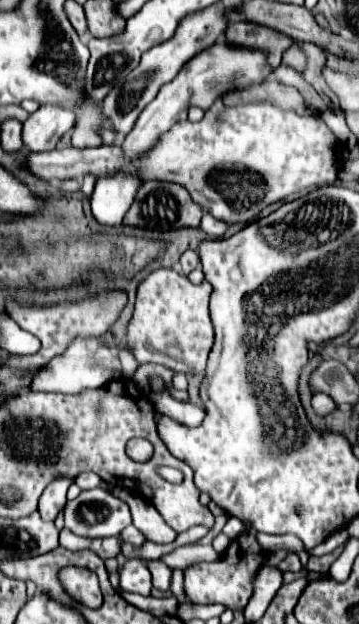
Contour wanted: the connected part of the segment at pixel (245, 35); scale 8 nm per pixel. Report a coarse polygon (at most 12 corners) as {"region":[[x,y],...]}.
{"region":[[238,19],[228,25],[226,41],[264,49],[272,67],[280,65],[292,37]]}

